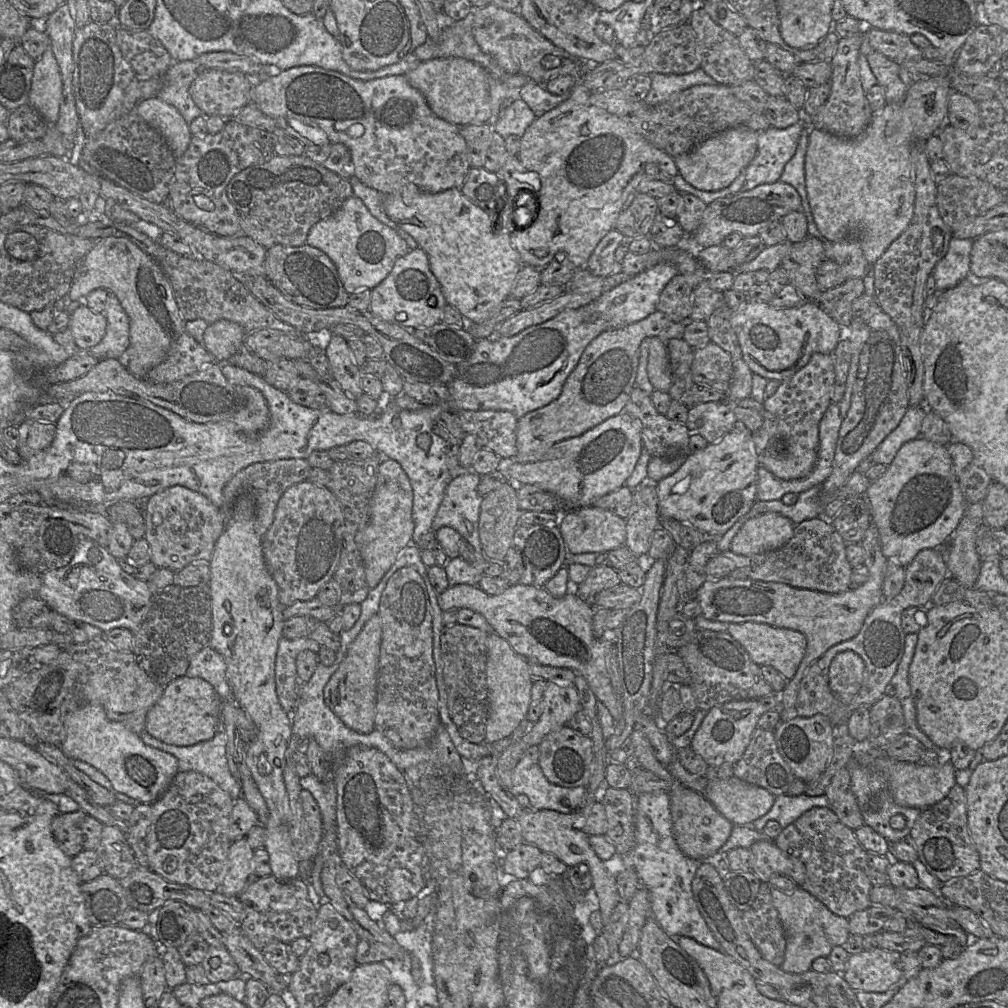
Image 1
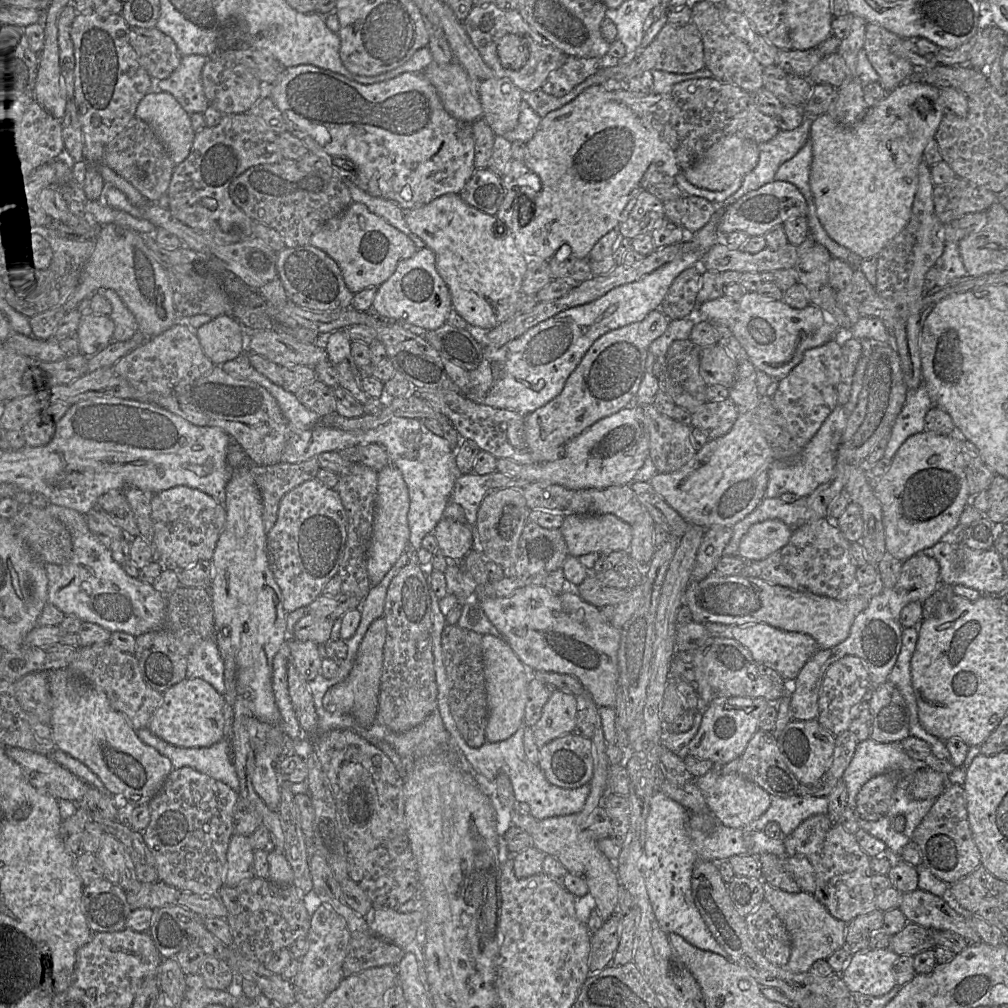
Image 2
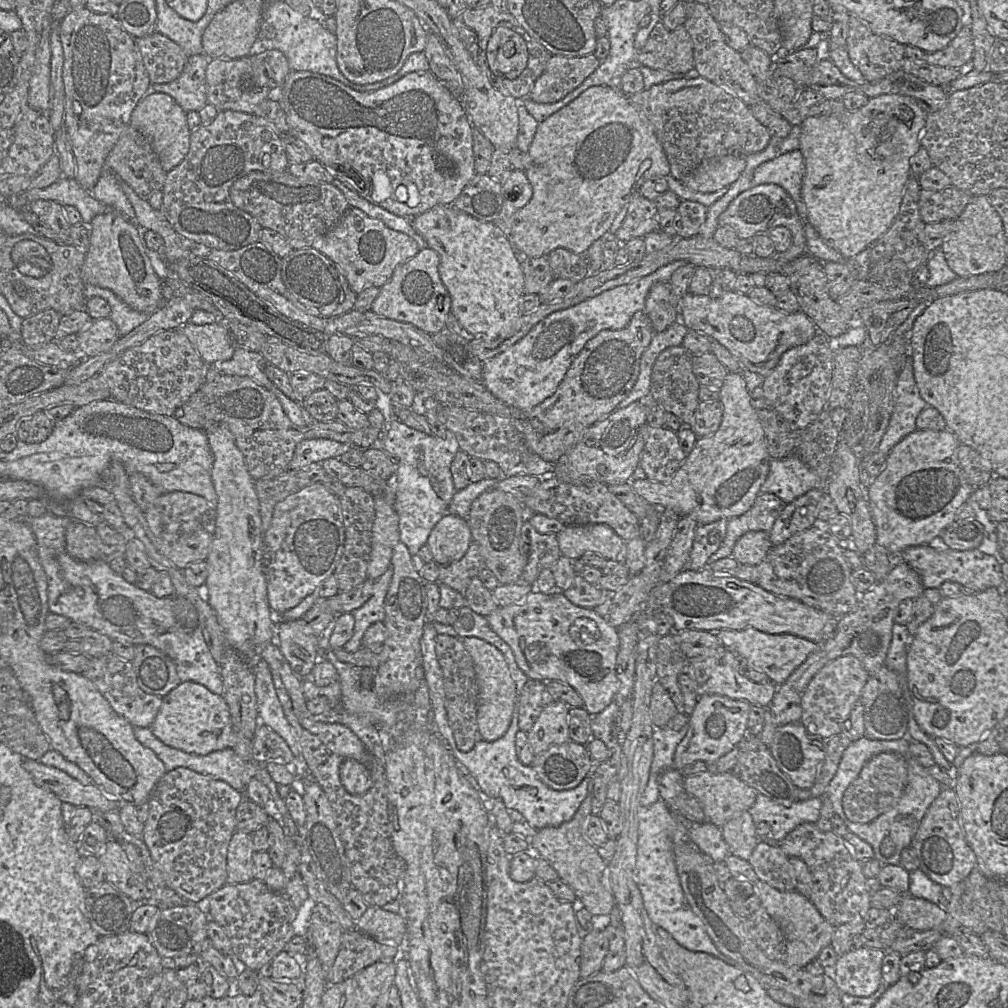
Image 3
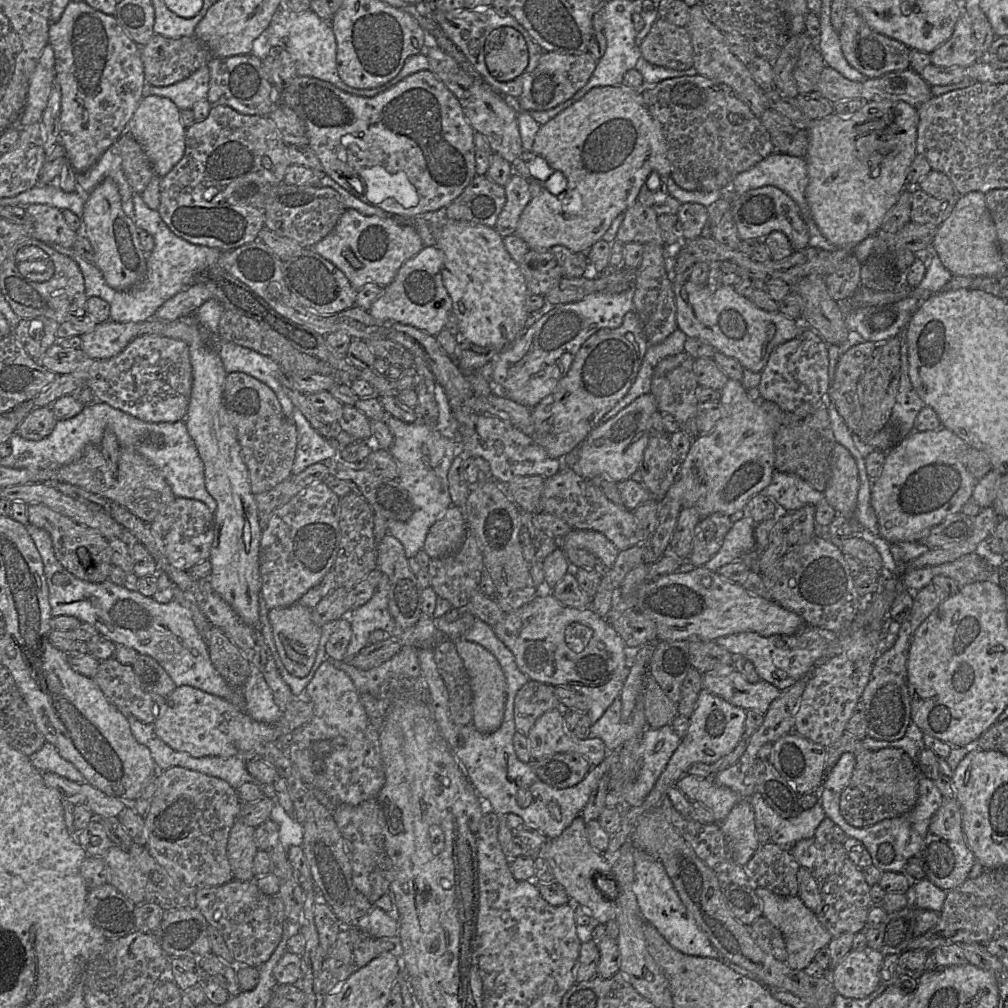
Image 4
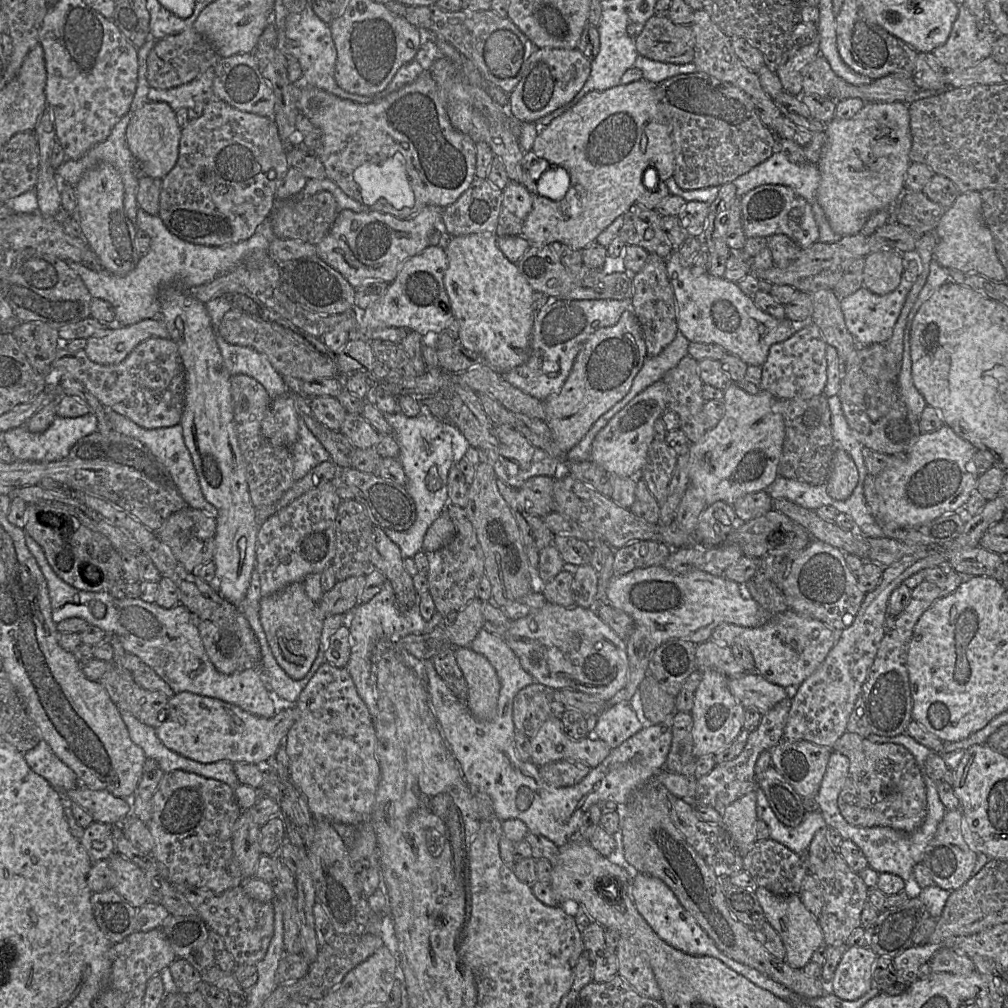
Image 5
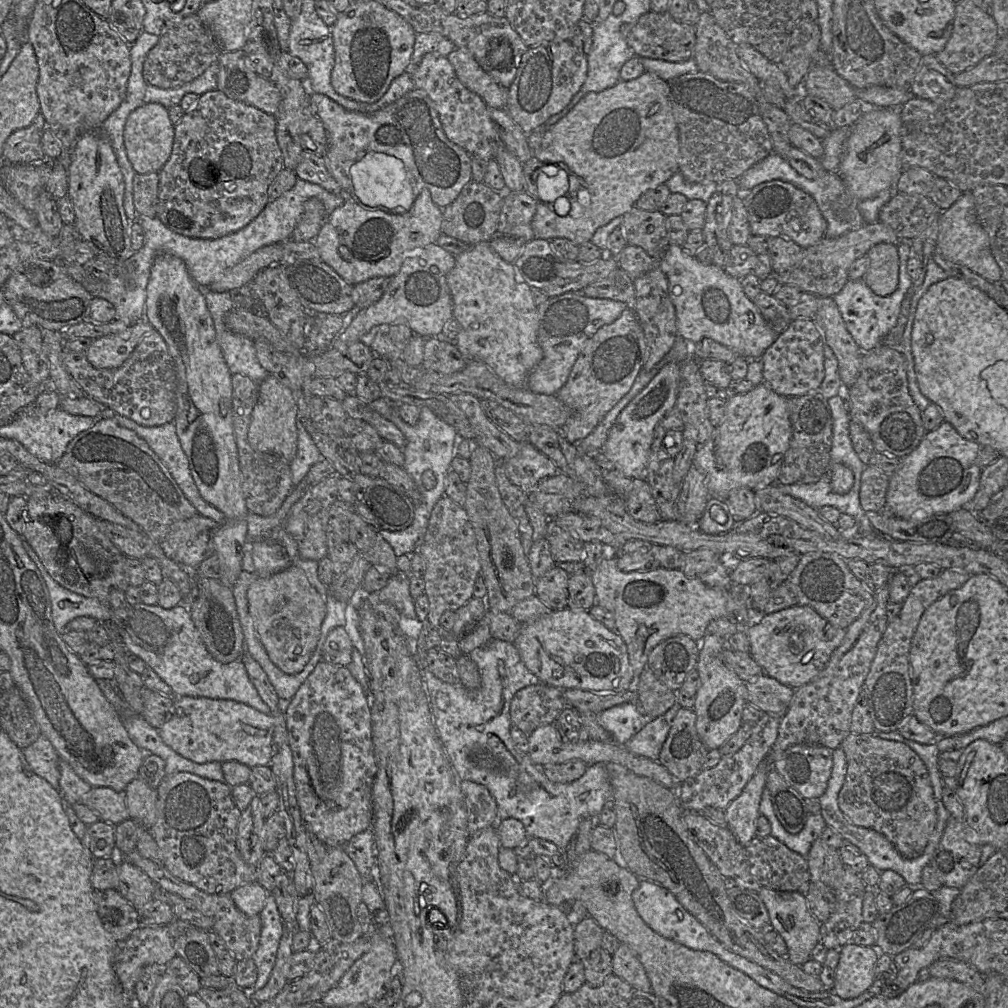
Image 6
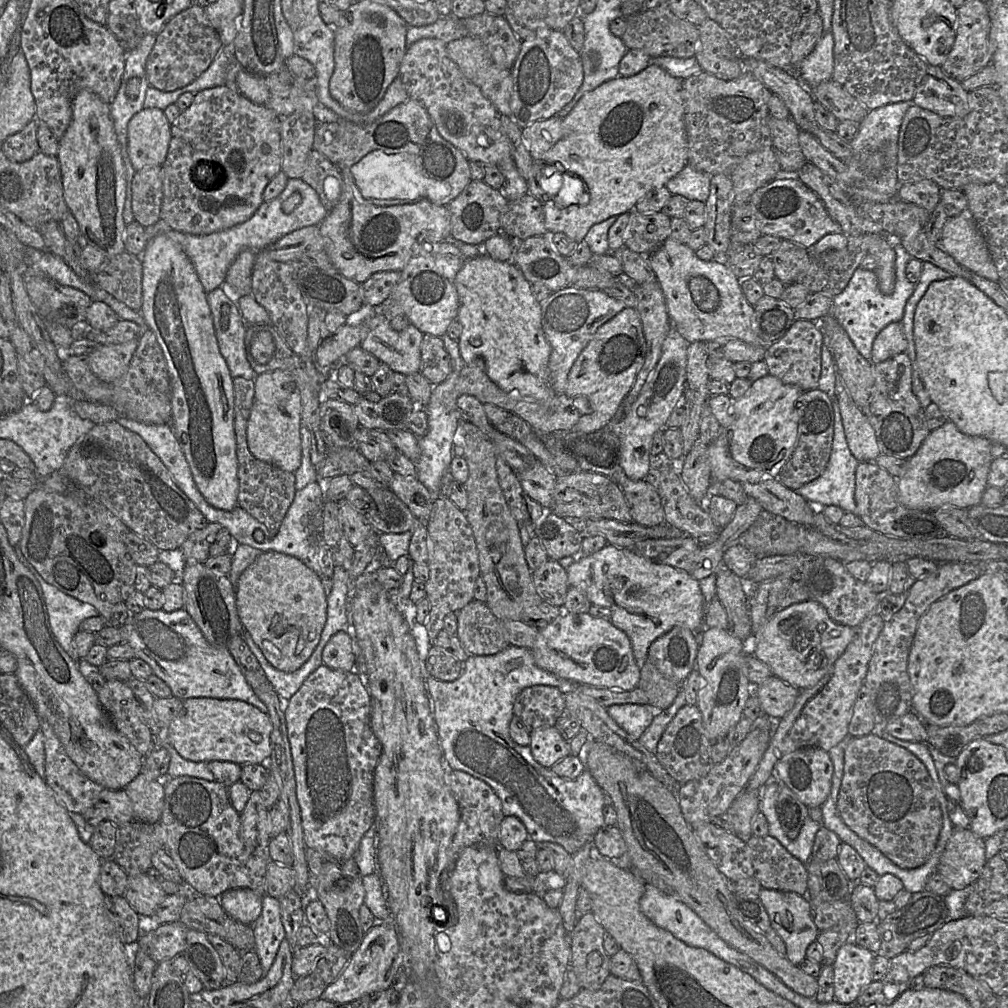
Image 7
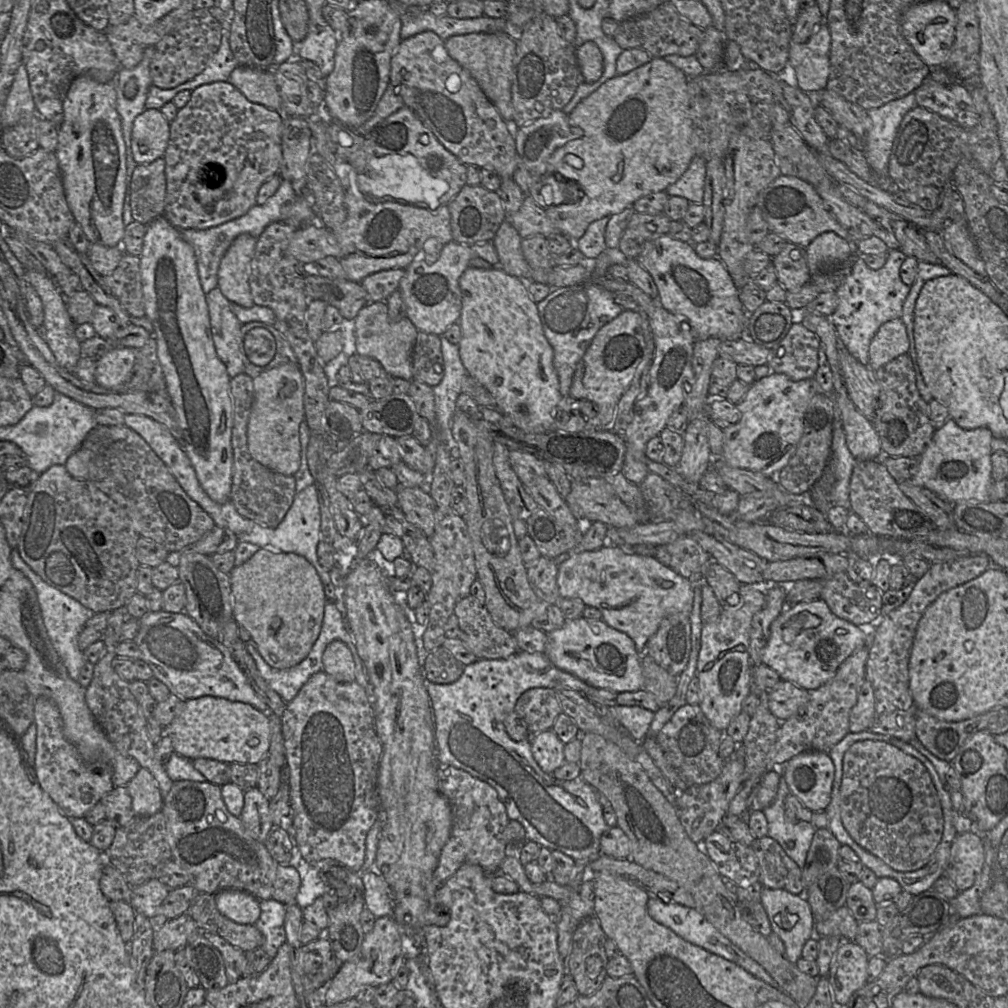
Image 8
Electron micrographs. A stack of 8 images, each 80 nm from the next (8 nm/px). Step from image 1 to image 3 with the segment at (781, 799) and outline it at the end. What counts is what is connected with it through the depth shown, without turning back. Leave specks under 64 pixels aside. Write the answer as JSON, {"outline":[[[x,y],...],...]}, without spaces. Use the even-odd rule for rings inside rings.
{"outline":[[[758,793],[749,812],[755,824],[766,822],[771,828],[771,838],[782,842],[798,826],[804,823],[817,823],[822,806],[821,797],[812,797],[795,802],[791,807],[785,807]]]}

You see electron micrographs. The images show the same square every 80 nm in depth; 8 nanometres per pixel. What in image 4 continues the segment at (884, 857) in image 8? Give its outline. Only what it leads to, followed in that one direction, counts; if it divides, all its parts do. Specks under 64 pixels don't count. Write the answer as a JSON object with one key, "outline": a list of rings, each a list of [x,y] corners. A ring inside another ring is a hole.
{"outline":[[[845,731],[826,751],[825,775],[843,753],[851,752],[855,756],[850,782],[840,796],[840,812],[848,824],[854,827],[872,826],[884,819],[901,816],[915,806],[918,799],[917,766],[902,749],[868,750],[863,747],[861,740]]]}

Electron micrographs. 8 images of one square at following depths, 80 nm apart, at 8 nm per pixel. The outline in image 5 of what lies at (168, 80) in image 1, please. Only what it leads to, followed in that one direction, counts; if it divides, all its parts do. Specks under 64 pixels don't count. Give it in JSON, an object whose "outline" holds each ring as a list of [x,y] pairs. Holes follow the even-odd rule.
{"outline":[[[209,67],[203,74],[191,82],[171,89],[149,88],[148,100],[150,102],[165,102],[174,111],[189,108],[196,102],[207,102],[214,98],[213,81],[215,68]]]}

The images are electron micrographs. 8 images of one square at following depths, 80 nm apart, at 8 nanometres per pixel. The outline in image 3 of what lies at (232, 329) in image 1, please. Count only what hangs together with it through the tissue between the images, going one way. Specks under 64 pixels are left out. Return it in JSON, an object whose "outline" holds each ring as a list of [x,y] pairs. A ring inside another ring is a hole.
{"outline":[[[222,319],[205,325],[195,325],[189,321],[179,329],[208,365],[218,365],[232,358],[236,345]]]}

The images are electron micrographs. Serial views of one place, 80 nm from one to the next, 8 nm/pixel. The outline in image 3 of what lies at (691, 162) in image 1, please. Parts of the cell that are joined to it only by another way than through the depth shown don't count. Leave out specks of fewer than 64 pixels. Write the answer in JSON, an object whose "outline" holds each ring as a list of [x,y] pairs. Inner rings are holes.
{"outline":[[[726,155],[705,160],[682,182],[691,191],[700,193],[713,193],[729,188],[744,171],[745,158]]]}

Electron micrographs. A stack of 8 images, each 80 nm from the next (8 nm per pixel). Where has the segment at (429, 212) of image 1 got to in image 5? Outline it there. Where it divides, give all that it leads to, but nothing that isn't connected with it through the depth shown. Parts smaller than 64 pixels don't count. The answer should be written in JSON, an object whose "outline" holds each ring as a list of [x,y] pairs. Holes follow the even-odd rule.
{"outline":[[[495,233],[453,236],[444,249],[448,267],[444,285],[453,317],[459,324],[459,341],[466,349],[481,354],[485,363],[503,375],[524,364],[530,355],[534,290],[497,245]]]}

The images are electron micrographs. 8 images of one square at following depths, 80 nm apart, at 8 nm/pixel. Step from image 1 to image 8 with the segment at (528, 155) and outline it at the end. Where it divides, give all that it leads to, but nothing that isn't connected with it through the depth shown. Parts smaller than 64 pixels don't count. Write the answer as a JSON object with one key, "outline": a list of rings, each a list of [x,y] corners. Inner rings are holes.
{"outline":[[[652,58],[648,63],[630,71],[623,75],[616,75],[607,80],[596,91],[584,98],[568,115],[568,124],[570,127],[578,127],[583,131],[583,135],[575,140],[568,141],[563,146],[557,148],[548,158],[545,166],[545,174],[554,176],[558,181],[574,181],[583,192],[583,197],[575,203],[563,203],[560,205],[547,206],[544,210],[552,221],[552,223],[560,230],[560,233],[568,237],[570,240],[576,241],[580,239],[588,226],[595,220],[599,220],[606,216],[612,216],[622,212],[641,197],[650,193],[665,191],[666,188],[675,183],[687,170],[690,162],[696,156],[694,148],[694,126],[690,116],[690,96],[688,92],[689,78],[683,71],[666,61],[664,58]],[[574,154],[583,160],[583,167],[576,169],[566,163],[566,156]]]}

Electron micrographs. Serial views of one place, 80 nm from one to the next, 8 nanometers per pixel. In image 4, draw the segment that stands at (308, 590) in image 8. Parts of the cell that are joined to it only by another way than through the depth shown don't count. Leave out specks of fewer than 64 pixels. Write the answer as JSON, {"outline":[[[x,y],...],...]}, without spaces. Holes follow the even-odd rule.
{"outline":[[[295,603],[289,607],[274,608],[268,612],[273,640],[279,657],[288,673],[297,678],[305,678],[311,671],[322,634],[321,627],[312,620],[312,609]]]}

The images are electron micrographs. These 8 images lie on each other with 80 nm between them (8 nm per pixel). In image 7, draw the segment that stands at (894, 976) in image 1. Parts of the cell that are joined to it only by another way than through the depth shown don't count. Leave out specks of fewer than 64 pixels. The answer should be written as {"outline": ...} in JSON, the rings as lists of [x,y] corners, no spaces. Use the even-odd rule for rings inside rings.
{"outline":[[[853,941],[840,947],[833,963],[834,1000],[843,1004],[856,1001],[860,993],[873,981],[874,956],[874,953]]]}

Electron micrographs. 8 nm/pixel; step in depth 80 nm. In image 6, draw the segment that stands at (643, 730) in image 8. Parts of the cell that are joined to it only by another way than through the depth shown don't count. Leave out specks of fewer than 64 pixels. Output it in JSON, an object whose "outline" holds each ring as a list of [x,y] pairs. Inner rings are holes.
{"outline":[[[622,703],[599,714],[601,726],[608,731],[613,742],[624,745],[641,731],[649,719],[636,703]]]}

